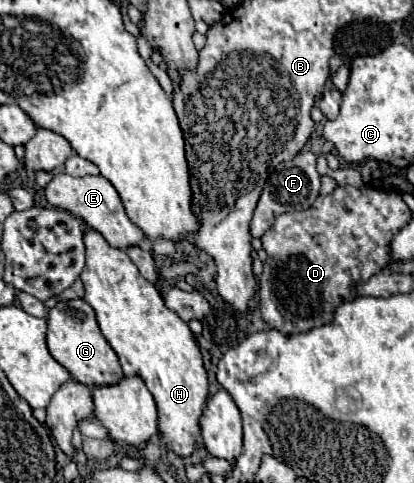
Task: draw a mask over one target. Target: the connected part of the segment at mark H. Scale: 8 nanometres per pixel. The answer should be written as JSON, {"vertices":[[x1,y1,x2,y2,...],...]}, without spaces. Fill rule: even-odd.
{"vertices":[[91,227,85,229,83,235,85,241,85,269,81,273,81,281,85,287,83,299,93,307,97,315,97,323,101,327,101,333,109,341,109,345,119,355,123,373,129,377,131,373,139,373,143,377,147,389,155,397,157,409,159,409,159,431,165,439,165,443,181,457,187,457,195,451,195,433,199,433,199,417,203,415,207,397,209,397,209,381,207,371,201,361,199,345,187,327,187,323,165,307,161,293,155,285,151,285,145,277,141,277,139,269,133,265,129,255,123,249,111,247,103,235]]}

